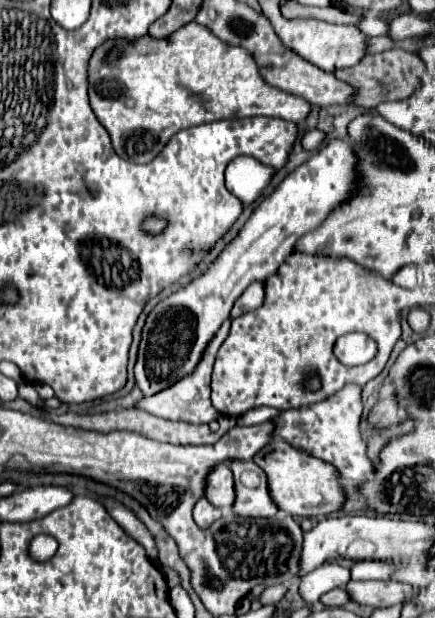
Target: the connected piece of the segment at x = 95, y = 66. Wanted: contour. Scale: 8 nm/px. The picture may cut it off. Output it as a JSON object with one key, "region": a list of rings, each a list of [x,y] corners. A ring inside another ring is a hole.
{"region":[[[198,22],[182,26],[176,34],[164,40],[144,36],[136,44],[120,42],[114,44],[112,48],[110,42],[106,42],[92,56],[88,70],[90,70],[92,110],[96,112],[102,126],[106,126],[116,154],[136,164],[152,162],[176,132],[190,126],[224,118],[246,118],[246,116],[272,116],[302,122],[310,114],[310,104],[304,98],[274,88],[260,76],[258,64],[248,50],[222,42],[212,34],[212,30],[200,26]]]}

